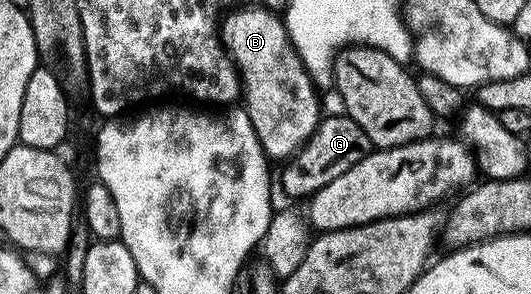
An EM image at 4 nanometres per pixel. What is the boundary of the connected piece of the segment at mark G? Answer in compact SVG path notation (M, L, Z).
M345 114L323 115L318 121L317 130L307 138L305 144L285 165L287 168L282 172L283 194L291 196L294 200L300 199L301 196L313 197L319 189L328 186L332 178L340 178L344 170L352 170L352 166L356 166L356 162L365 158L371 148L372 143L366 136L366 131L352 117Z

